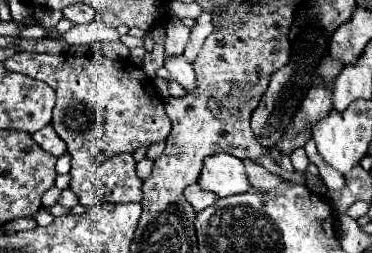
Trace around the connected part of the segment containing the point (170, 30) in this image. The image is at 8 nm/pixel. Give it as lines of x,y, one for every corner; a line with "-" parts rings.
169,19
167,23
167,41
165,41
165,55
181,55
189,41
189,27
185,27
179,19

